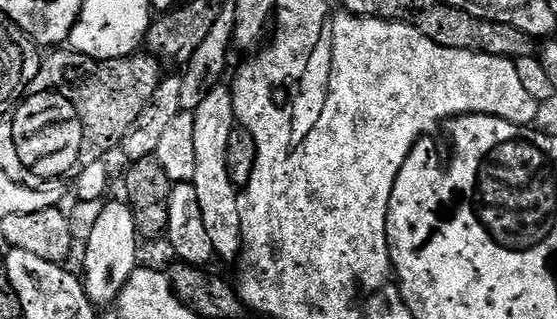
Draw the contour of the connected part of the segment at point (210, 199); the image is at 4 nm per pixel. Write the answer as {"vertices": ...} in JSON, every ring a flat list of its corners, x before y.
{"vertices":[[223,83,211,87,201,103,193,111,193,144,197,150,194,186,197,191,197,203,201,203,201,215,205,219,205,231,209,231,209,240,216,254,231,261,240,256,243,248,243,228,239,210,239,193,236,182,227,166,229,135,237,128,237,110,231,97,231,90]]}

